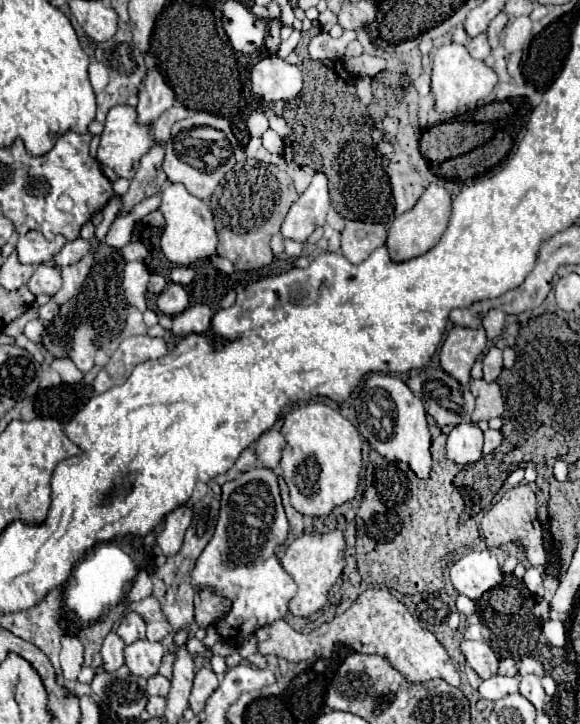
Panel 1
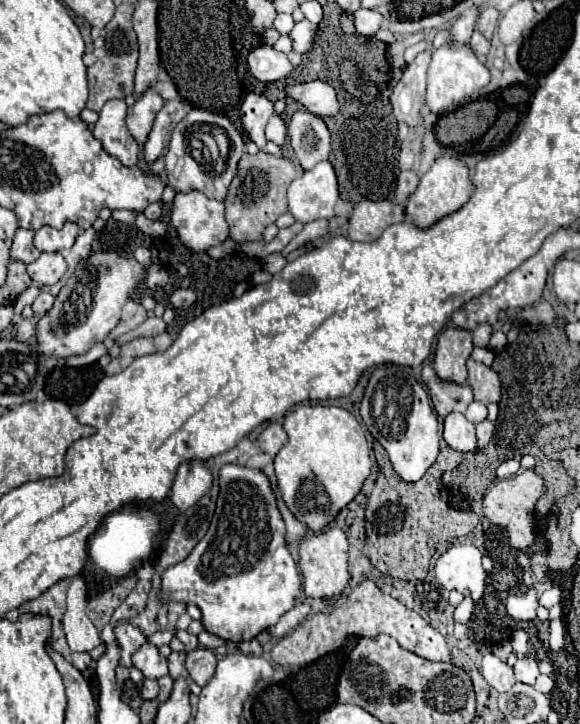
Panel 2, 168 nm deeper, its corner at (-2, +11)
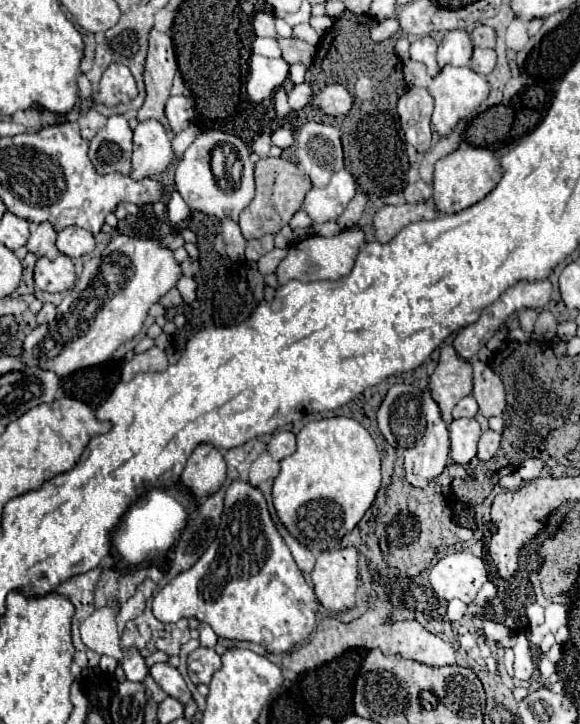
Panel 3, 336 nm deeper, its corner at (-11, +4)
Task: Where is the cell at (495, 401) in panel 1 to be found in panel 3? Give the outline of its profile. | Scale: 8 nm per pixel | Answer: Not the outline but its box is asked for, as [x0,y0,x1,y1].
[471,358,505,418]

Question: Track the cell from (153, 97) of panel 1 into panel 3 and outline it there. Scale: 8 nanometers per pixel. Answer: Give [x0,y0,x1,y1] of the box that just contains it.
[131,120,177,180]

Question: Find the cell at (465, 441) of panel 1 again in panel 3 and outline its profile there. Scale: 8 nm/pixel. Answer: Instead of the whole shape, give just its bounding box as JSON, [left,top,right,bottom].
[449,418,481,466]

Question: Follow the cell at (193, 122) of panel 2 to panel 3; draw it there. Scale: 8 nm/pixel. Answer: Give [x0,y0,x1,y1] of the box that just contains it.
[175,130,255,220]

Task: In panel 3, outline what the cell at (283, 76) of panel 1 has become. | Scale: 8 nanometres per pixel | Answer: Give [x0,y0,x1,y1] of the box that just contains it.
[245,54,289,104]

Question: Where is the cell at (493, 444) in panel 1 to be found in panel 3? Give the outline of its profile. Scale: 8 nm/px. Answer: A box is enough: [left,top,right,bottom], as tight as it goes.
[477,430,501,460]

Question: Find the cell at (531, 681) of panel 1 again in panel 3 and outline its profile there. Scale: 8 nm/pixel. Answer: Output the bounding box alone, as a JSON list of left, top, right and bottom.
[513,634,537,680]

